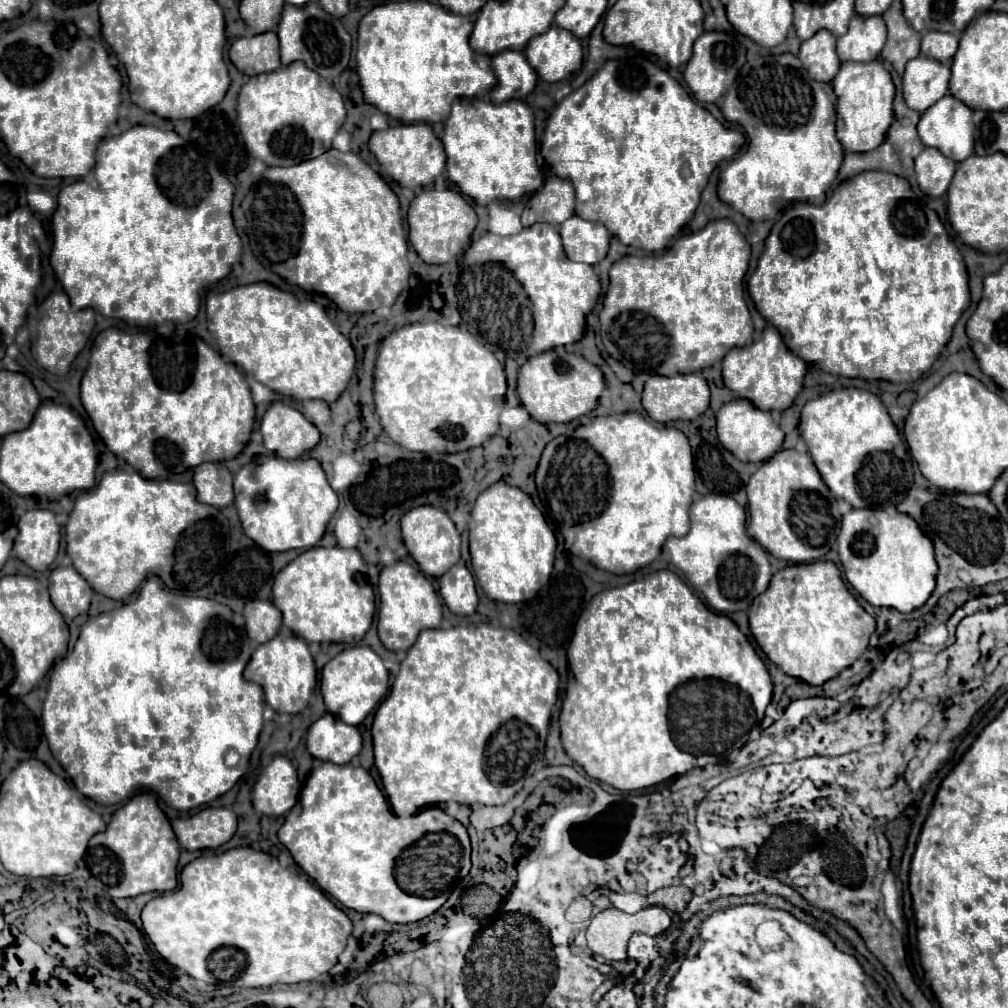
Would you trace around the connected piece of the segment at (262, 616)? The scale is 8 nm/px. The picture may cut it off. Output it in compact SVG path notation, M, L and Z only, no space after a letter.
M253 599L245 605L245 629L255 643L267 643L281 627L281 611L267 599Z

